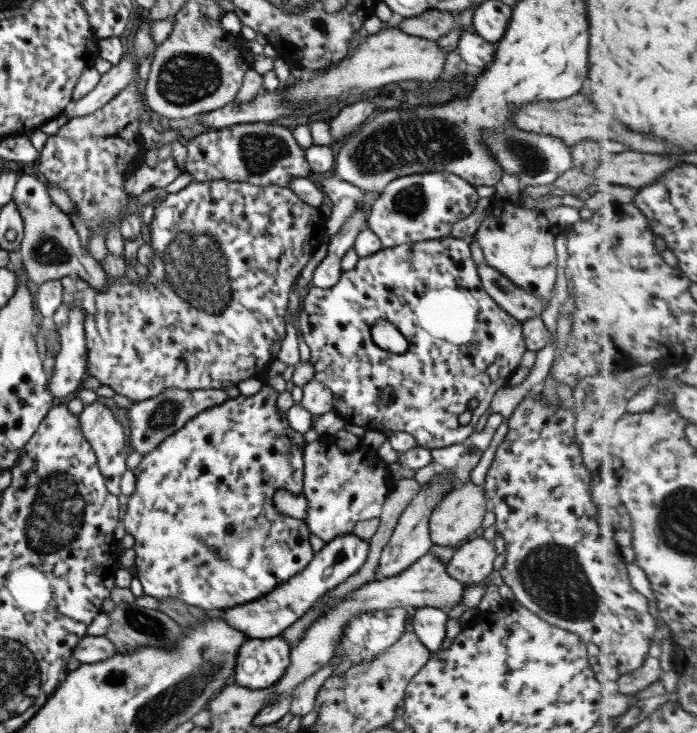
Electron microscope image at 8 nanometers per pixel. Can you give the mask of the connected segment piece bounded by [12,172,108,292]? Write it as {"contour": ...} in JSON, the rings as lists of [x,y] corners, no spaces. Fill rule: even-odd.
{"contour":[[[19,172],[12,200],[22,221],[22,238],[16,251],[31,281],[41,285],[47,280],[60,280],[71,275],[83,280],[95,292],[101,292],[107,287],[108,275],[87,250],[81,249],[78,235],[68,216],[57,208],[47,194],[47,184],[33,175]]]}

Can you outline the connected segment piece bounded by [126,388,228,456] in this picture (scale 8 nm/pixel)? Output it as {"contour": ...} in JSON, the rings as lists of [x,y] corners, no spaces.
{"contour":[[[167,388],[153,398],[133,402],[127,407],[126,411],[127,419],[129,419],[127,445],[129,445],[130,451],[137,451],[143,456],[145,453],[152,451],[167,435],[171,435],[178,428],[181,428],[183,423],[192,419],[198,412],[218,405],[227,398],[225,391],[221,389],[188,391],[181,388]]]}

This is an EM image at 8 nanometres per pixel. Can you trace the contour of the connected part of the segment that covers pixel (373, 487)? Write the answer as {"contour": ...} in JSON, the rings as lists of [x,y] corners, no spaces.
{"contour":[[[331,437],[306,443],[302,463],[302,494],[307,500],[303,521],[308,531],[324,543],[351,533],[359,520],[379,517],[386,496],[394,487],[387,476],[388,464],[376,456],[374,449],[341,451]]]}

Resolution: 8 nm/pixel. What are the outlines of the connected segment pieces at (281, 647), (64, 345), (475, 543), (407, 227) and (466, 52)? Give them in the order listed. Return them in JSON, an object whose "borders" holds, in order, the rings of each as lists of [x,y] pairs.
{"borders":[[[[281,636],[243,641],[237,650],[233,682],[250,690],[268,688],[287,670],[290,648]]],[[[61,303],[50,317],[57,329],[58,344],[60,345],[60,350],[54,357],[53,370],[47,376],[47,389],[55,401],[72,397],[75,388],[87,376],[85,374],[86,343],[85,333],[83,333],[83,316],[85,316],[85,311],[81,307],[73,305],[73,303],[71,305]]],[[[476,537],[465,542],[453,552],[451,559],[445,563],[445,571],[451,578],[461,584],[483,585],[493,570],[493,560],[497,552],[493,542]]],[[[450,172],[413,173],[399,176],[385,184],[377,198],[371,202],[366,216],[365,228],[380,241],[382,248],[392,248],[406,243],[450,237],[451,226],[473,212],[478,200],[475,187]]],[[[463,30],[457,39],[456,51],[468,68],[477,71],[483,69],[493,59],[495,48],[477,34]]]]}

